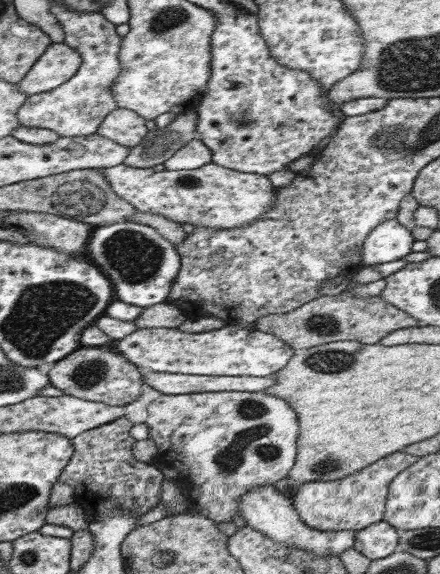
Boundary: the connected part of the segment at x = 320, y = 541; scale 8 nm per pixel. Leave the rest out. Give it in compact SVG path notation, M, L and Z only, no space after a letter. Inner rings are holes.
M263 486L246 493L240 503L241 516L248 527L259 531L261 535L269 537L284 546L293 547L294 551L307 551L315 557L339 557L351 549L355 543L356 533L353 531L316 531L305 525L297 516L292 501L283 494L275 491L271 486Z

